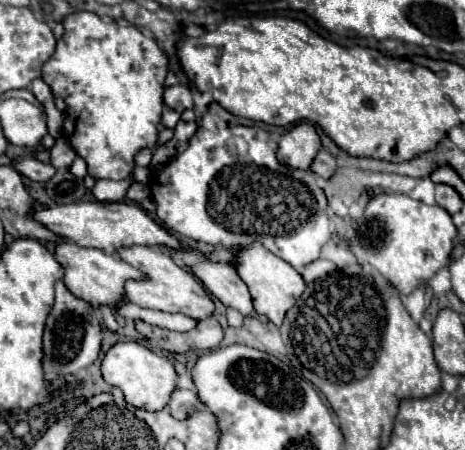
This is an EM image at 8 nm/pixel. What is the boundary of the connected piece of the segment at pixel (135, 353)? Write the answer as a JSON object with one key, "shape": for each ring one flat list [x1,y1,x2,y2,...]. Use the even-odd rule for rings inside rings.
{"shape":[[119,341,115,343,103,357,103,379,119,387,125,395,125,401,137,409,159,411,169,403,169,397,175,389,177,373,171,361,165,355,157,355,151,349,135,343,135,341]]}

